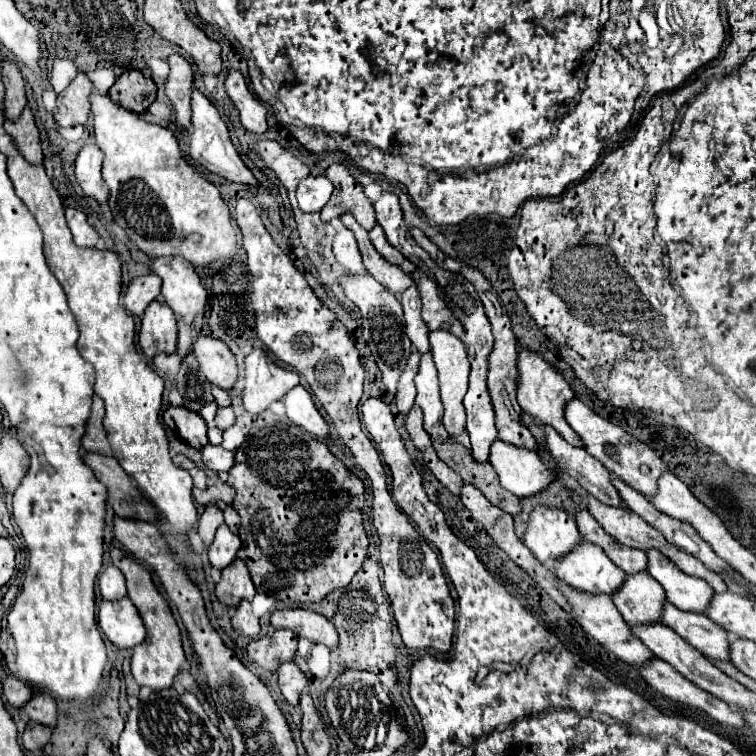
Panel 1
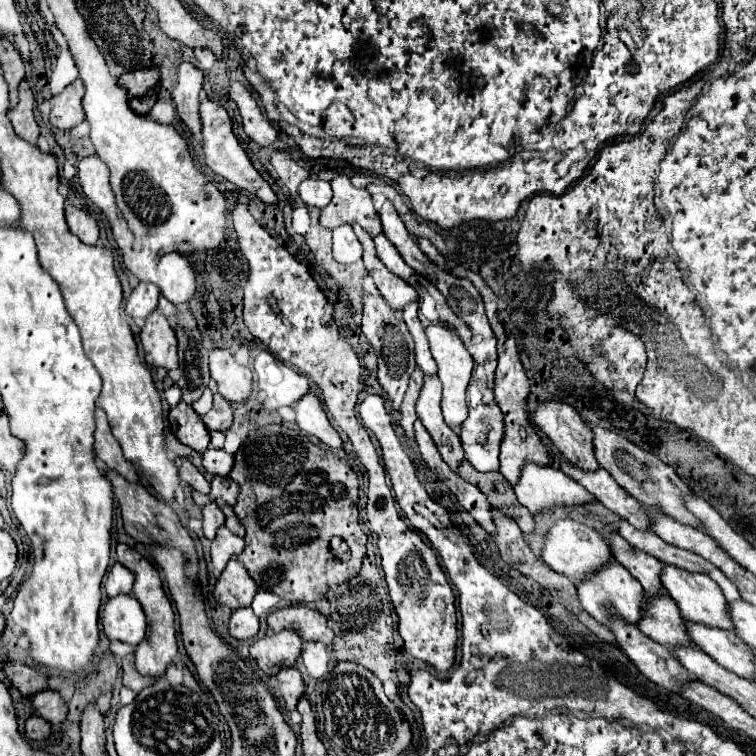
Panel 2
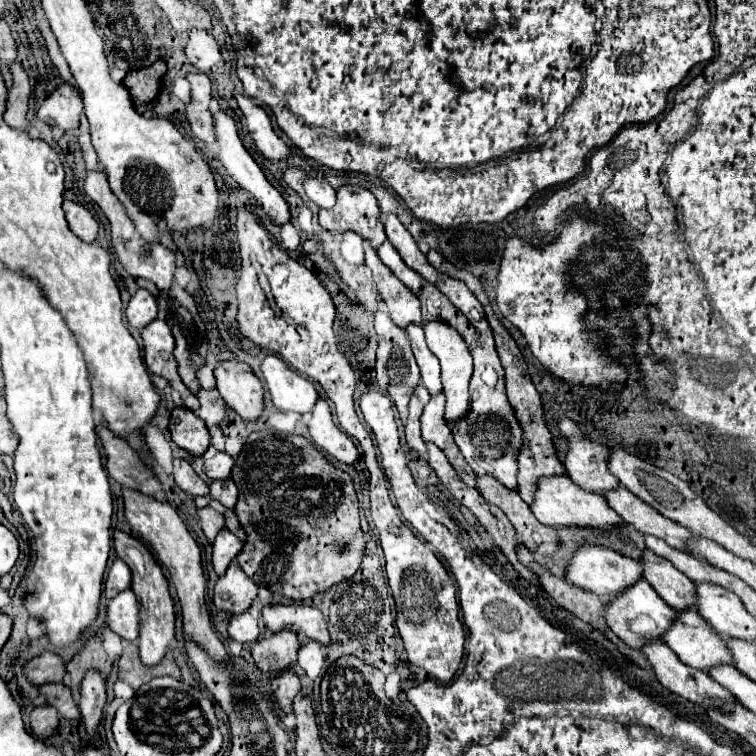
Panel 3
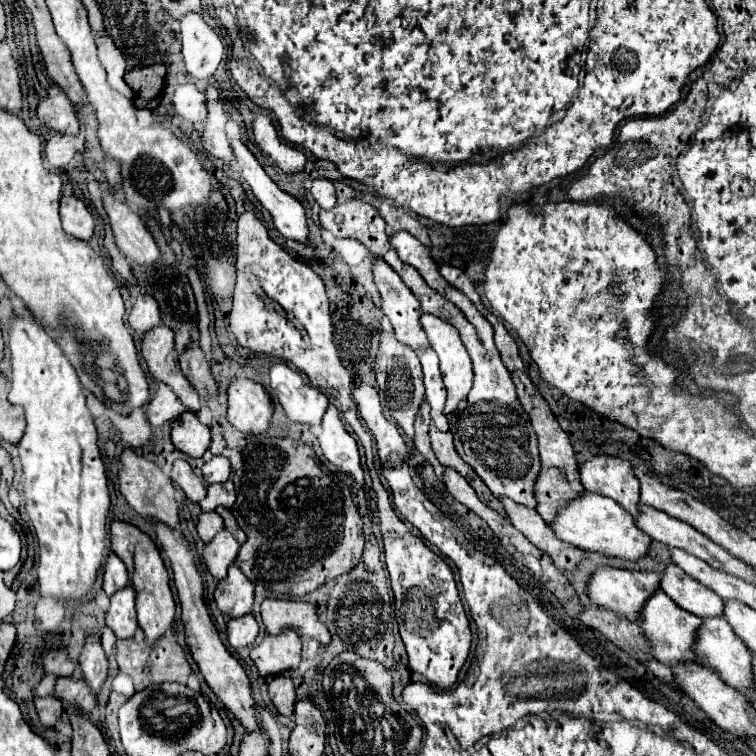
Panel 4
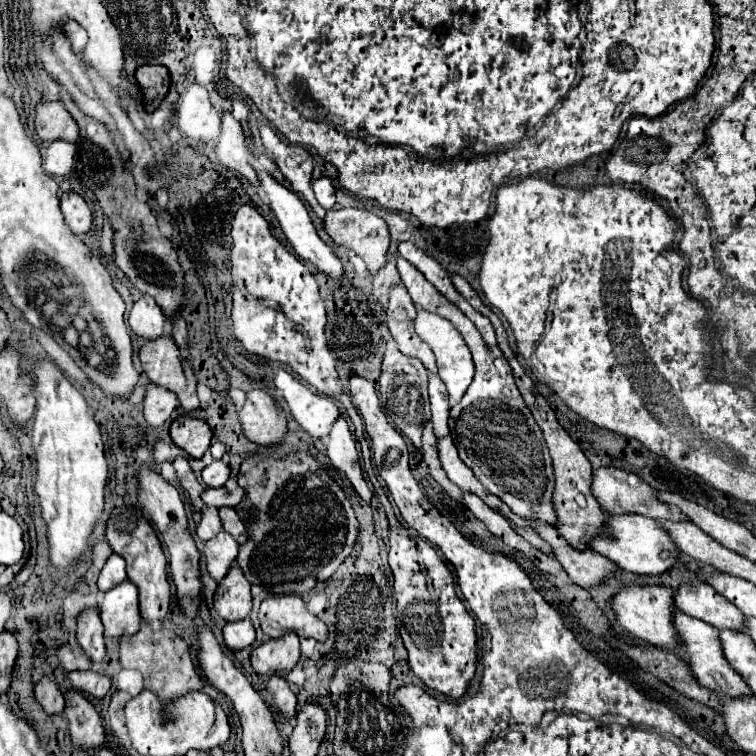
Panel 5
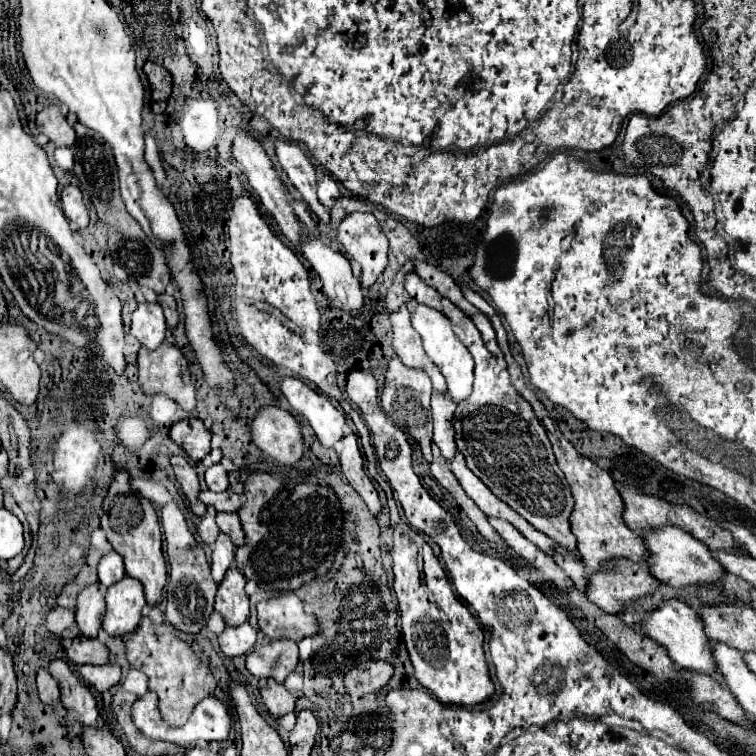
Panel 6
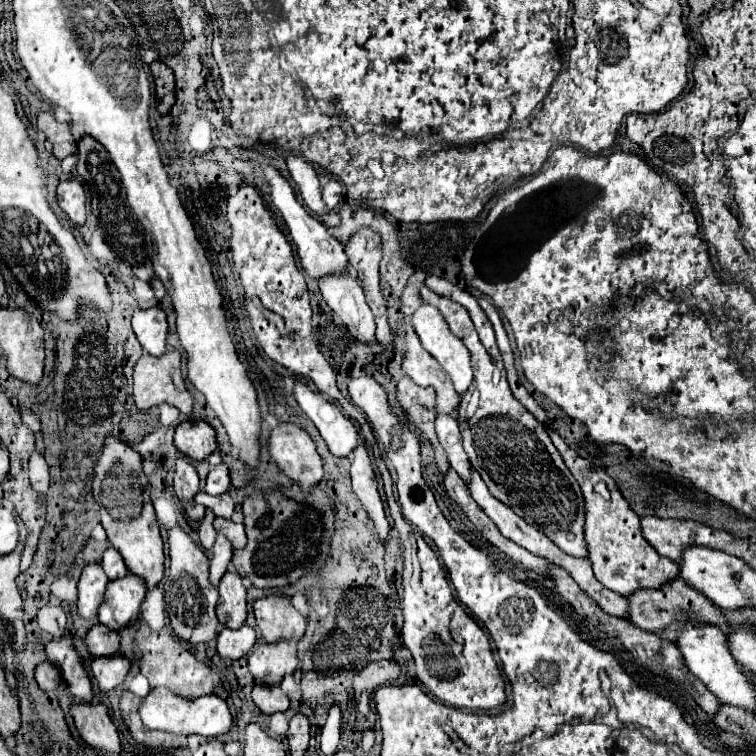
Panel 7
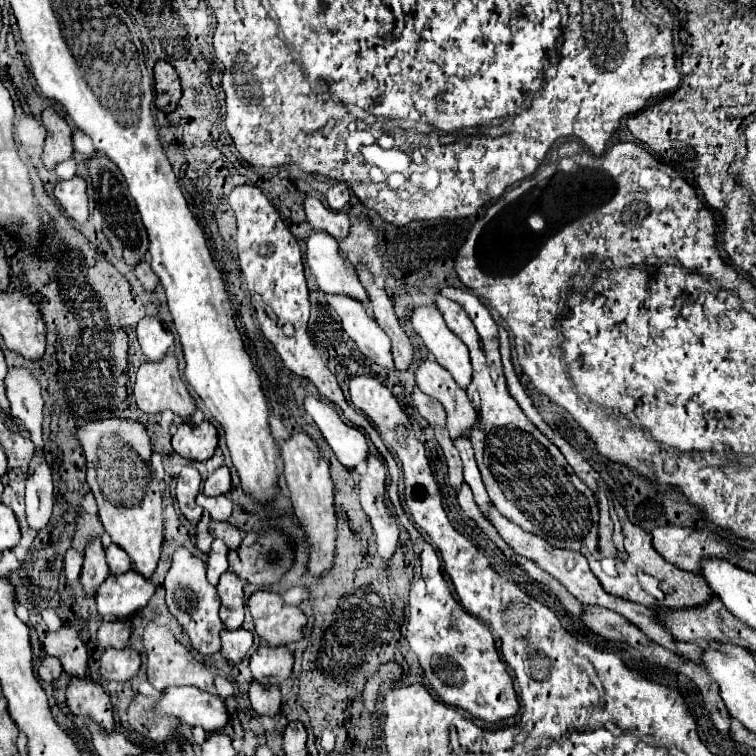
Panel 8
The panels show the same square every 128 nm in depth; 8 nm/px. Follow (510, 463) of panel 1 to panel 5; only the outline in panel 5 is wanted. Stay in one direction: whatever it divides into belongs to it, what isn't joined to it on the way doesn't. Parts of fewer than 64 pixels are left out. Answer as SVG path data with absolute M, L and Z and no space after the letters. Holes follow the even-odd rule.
M608 514L606 532L592 538L590 550L610 558L626 572L648 574L648 576L664 574L676 562L680 562L680 548L672 544L672 538L664 532L664 528L660 528L660 522L646 516L638 516L638 514L626 514L626 516Z

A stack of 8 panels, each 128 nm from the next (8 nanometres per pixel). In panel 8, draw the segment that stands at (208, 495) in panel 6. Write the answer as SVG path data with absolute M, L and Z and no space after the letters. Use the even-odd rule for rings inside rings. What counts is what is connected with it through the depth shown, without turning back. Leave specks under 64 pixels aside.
M200 492L198 498L196 498L196 504L202 506L204 510L208 510L212 520L220 520L220 522L226 522L226 520L230 518L230 512L232 512L232 502L230 502L228 496L208 498L208 496L204 496L204 494Z

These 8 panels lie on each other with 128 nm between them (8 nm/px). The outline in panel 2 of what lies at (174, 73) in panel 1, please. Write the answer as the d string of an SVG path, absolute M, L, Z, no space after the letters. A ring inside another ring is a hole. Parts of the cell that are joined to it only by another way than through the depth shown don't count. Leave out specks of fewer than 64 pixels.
M182 62L178 68L180 80L178 86L172 92L172 100L176 102L178 114L182 122L190 128L192 134L200 134L202 124L200 124L200 92L204 84L204 74L192 66L190 62Z

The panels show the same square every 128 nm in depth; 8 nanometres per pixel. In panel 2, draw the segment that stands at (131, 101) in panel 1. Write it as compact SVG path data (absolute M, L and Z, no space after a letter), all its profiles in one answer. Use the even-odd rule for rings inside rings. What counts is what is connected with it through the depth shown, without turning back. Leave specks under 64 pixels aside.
M150 66L144 70L136 70L136 72L128 72L122 74L118 78L118 84L124 86L128 90L130 98L142 98L148 92L152 92L160 82L160 70L158 66Z

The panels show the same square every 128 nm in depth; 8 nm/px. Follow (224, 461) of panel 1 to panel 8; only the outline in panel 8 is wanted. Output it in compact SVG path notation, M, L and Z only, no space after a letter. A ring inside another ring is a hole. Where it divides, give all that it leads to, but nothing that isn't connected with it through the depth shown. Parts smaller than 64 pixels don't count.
M220 466L212 476L204 482L204 494L206 496L220 496L230 492L230 472L226 466Z

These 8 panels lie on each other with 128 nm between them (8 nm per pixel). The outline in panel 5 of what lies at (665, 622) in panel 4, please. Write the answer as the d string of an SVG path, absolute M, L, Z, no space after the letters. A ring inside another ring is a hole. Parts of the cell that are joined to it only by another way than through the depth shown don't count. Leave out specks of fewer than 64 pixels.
M678 610L674 612L674 626L678 630L678 636L682 638L684 658L688 660L700 684L704 684L714 692L724 692L726 696L752 696L752 690L744 684L744 680L740 680L740 676L736 676L736 672L732 672L732 666L728 664L728 660L724 660L724 650L720 648L720 632L716 628L700 620L694 620Z

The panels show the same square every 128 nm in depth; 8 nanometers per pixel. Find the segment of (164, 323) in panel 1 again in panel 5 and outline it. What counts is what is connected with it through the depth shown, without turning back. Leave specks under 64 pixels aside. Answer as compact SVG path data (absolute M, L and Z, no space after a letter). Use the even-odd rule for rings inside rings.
M160 336L158 340L144 342L140 348L140 362L148 380L174 392L184 410L190 412L198 408L196 376L190 366L184 364L184 356L172 338Z

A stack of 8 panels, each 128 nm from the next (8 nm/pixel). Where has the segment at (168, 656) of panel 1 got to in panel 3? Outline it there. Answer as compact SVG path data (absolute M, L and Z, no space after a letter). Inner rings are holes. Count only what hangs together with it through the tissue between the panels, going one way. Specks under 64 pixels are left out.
M116 530L114 532L114 550L118 554L120 560L124 560L130 570L132 570L132 592L138 598L140 604L140 636L138 636L138 648L140 648L140 658L146 666L154 666L158 664L166 650L170 640L174 640L174 602L170 600L170 592L168 592L168 580L162 572L162 568L158 566L158 562L154 560L154 556L150 554L150 550L134 536ZM130 552L140 552L140 564L136 564L136 560L132 558Z

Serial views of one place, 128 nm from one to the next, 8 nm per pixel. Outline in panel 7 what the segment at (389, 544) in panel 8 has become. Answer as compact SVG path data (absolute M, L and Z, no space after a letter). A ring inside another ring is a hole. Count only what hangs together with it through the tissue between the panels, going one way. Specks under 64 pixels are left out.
M358 446L350 454L350 462L352 462L352 486L354 486L354 492L360 498L360 502L364 506L364 510L368 512L370 520L374 522L376 532L380 536L380 542L384 544L388 540L390 524L388 524L386 514L384 514L384 504L380 500L378 480L376 480L376 472L374 472L372 460L368 456L368 450L364 446Z

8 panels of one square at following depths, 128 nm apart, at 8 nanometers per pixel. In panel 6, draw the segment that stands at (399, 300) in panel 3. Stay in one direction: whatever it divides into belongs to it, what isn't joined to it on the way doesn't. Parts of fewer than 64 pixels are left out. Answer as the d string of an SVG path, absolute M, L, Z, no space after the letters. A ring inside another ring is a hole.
M402 306L398 312L394 312L390 316L390 320L392 320L392 332L394 332L392 344L394 344L394 350L396 350L396 356L402 360L402 364L408 366L408 368L424 370L430 376L434 390L446 392L446 380L444 380L442 372L426 356L426 352L422 348L422 340L410 324L410 310L406 306Z

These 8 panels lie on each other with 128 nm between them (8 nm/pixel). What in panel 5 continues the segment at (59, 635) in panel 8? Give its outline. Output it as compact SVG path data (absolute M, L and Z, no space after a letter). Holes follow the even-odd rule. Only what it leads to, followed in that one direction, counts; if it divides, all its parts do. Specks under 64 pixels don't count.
M66 690L66 708L64 714L68 716L68 728L72 734L72 742L76 746L82 746L86 750L92 750L94 746L104 744L104 728L102 720L92 706L90 700L86 700L76 690Z

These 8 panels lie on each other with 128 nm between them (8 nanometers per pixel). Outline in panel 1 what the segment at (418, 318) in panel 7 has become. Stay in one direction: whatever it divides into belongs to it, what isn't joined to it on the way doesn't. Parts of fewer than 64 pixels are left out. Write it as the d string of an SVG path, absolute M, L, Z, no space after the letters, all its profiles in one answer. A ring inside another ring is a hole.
M444 330L430 332L430 344L432 344L434 364L436 364L438 376L440 376L440 390L442 390L442 404L444 404L444 426L446 426L448 434L452 438L456 438L458 434L464 432L464 426L466 426L466 412L464 412L462 398L468 390L468 374L470 374L468 354L466 354L464 344L454 334L444 332Z

